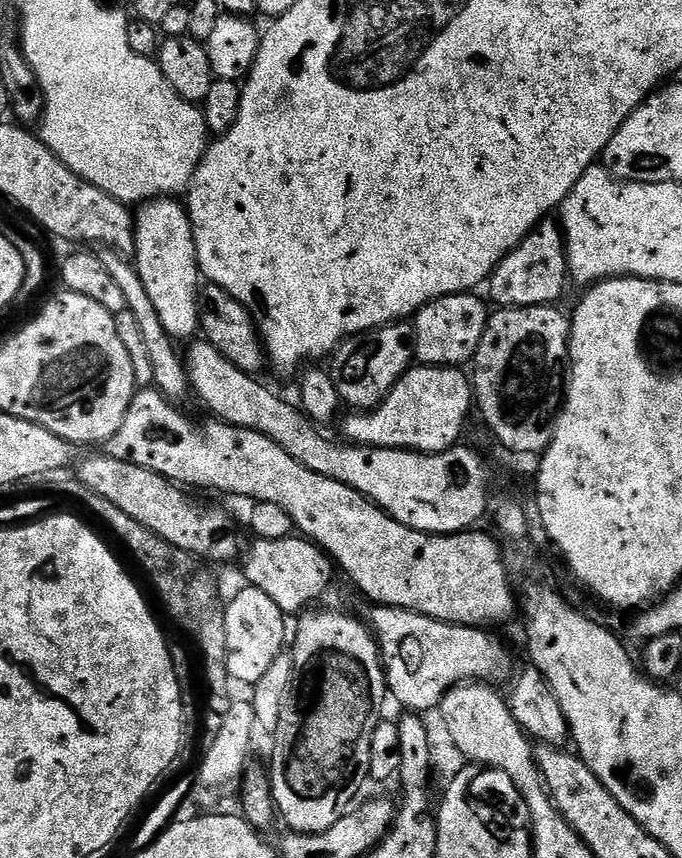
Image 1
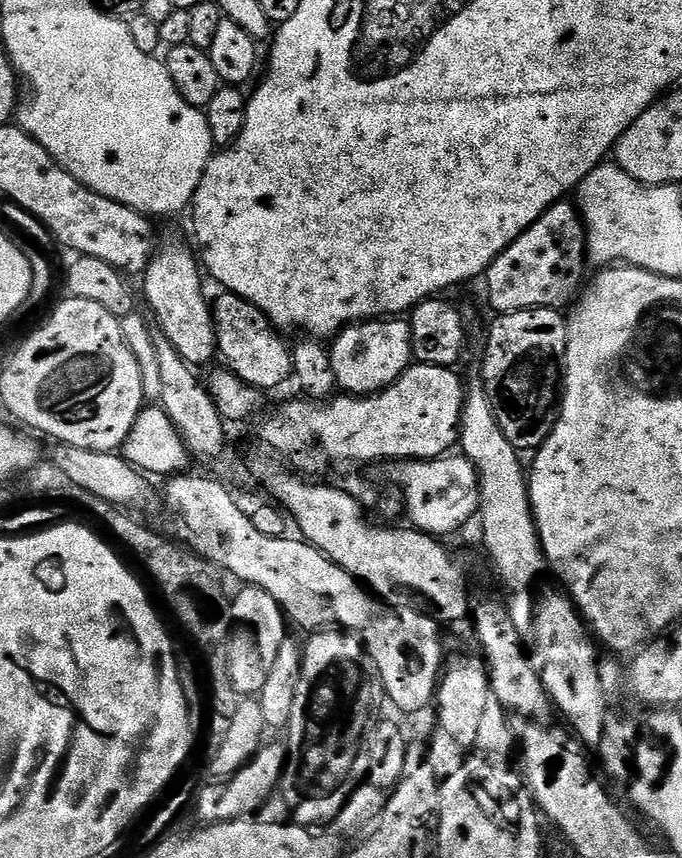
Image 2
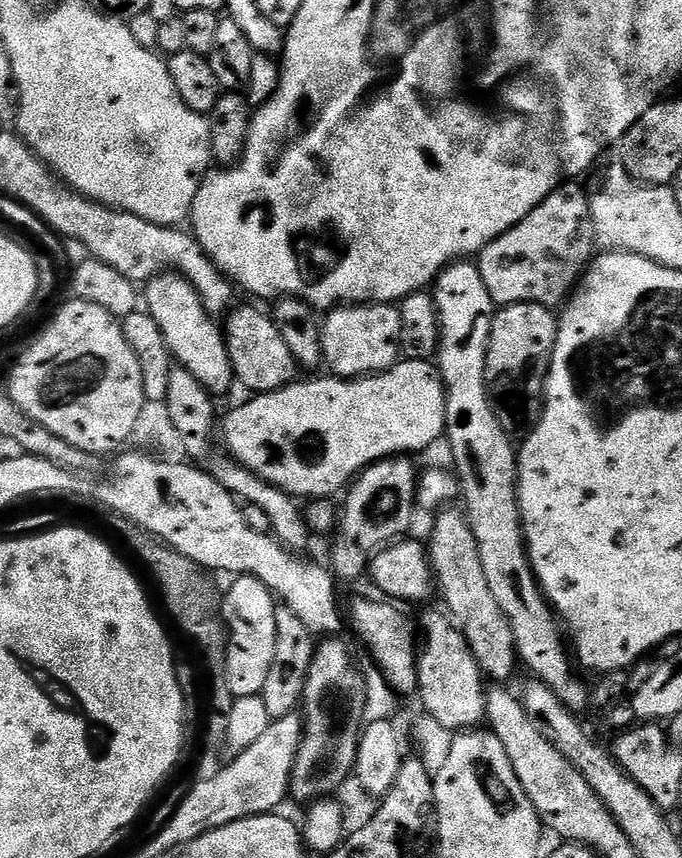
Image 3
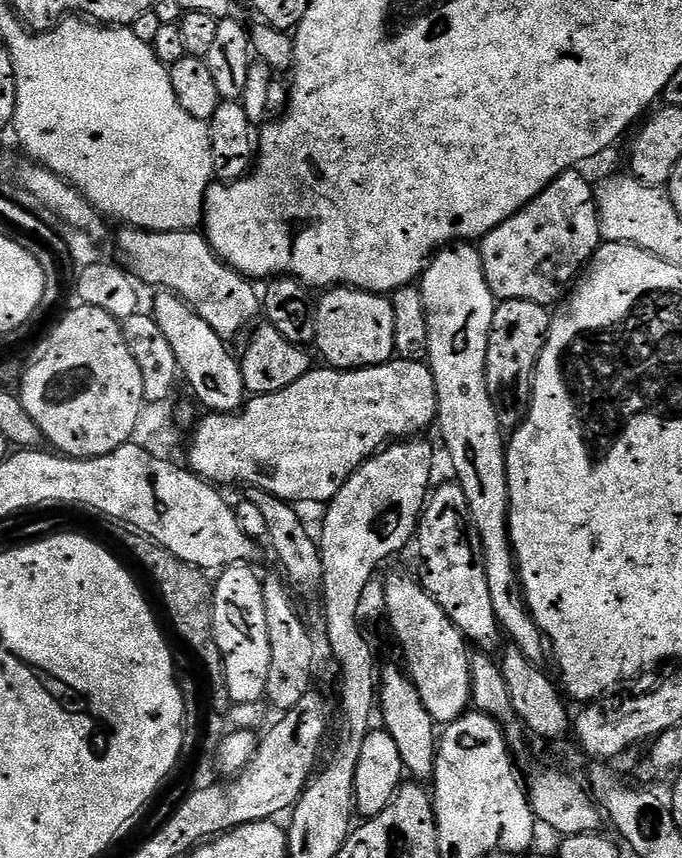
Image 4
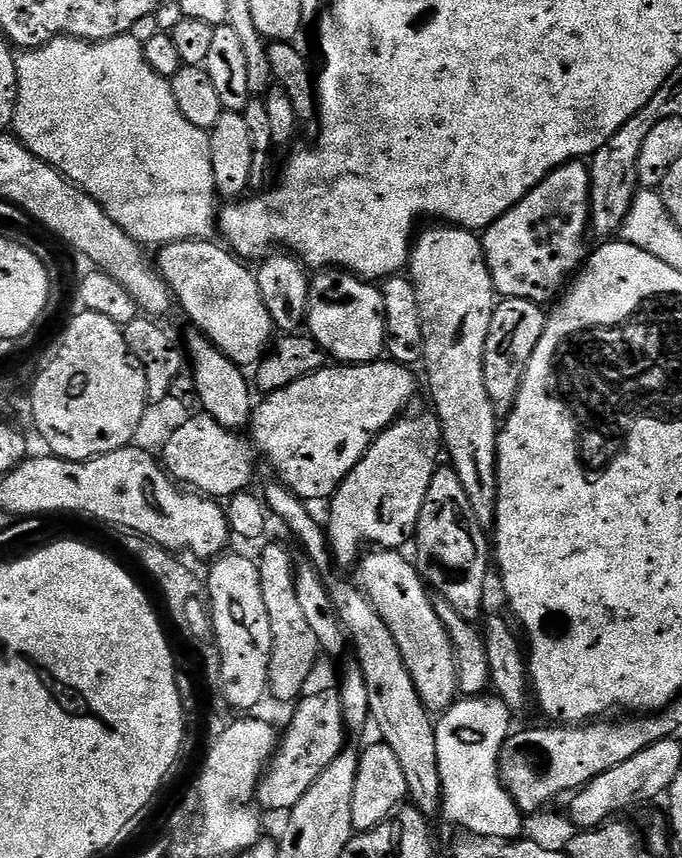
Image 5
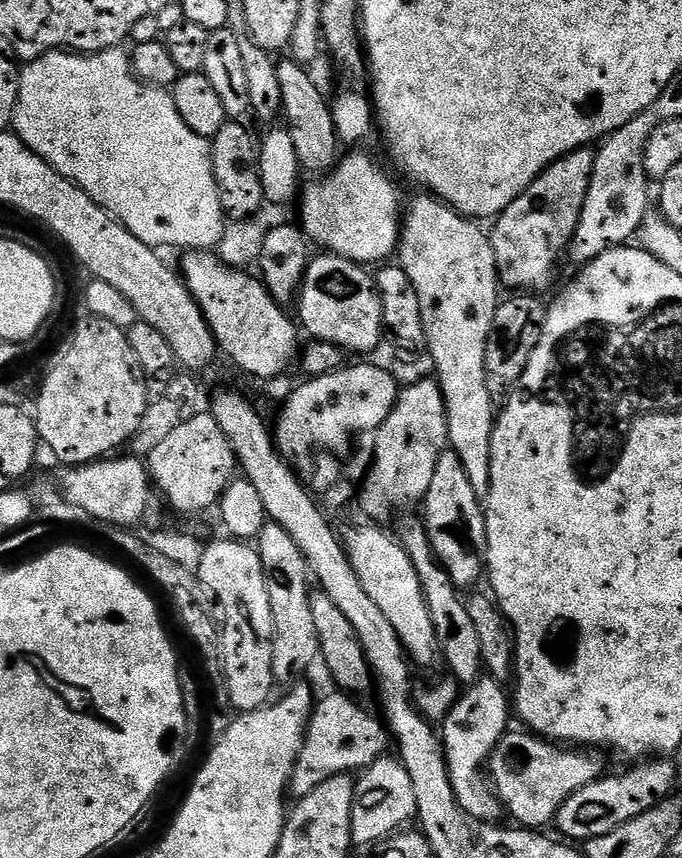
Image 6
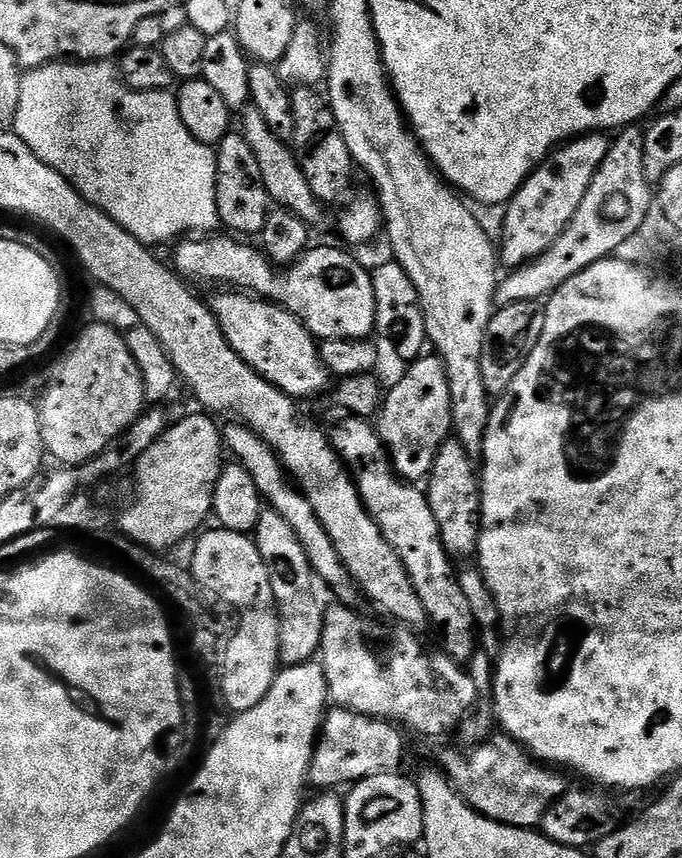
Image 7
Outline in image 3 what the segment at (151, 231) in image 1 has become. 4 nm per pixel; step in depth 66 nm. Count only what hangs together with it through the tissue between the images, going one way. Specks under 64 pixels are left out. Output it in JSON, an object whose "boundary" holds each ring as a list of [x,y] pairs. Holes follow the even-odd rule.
{"boundary":[[[169,270],[148,281],[146,291],[146,310],[162,329],[162,338],[166,338],[173,361],[179,367],[190,370],[190,374],[194,374],[194,378],[198,378],[213,397],[226,395],[234,385],[228,347],[224,345],[221,325],[204,309],[202,298],[192,283],[179,272]]]}

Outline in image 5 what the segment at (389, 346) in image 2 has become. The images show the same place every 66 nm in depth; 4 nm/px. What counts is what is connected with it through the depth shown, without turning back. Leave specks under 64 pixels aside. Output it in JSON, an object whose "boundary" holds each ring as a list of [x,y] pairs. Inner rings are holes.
{"boundary":[[[324,270],[319,274],[311,277],[311,288],[309,290],[309,310],[306,321],[307,331],[324,347],[325,353],[329,357],[332,356],[333,361],[339,362],[341,365],[347,366],[349,364],[372,364],[376,360],[381,359],[385,355],[386,345],[388,343],[388,331],[386,330],[386,322],[384,321],[384,294],[383,291],[375,283],[369,282],[359,276],[353,276],[347,270]]]}

